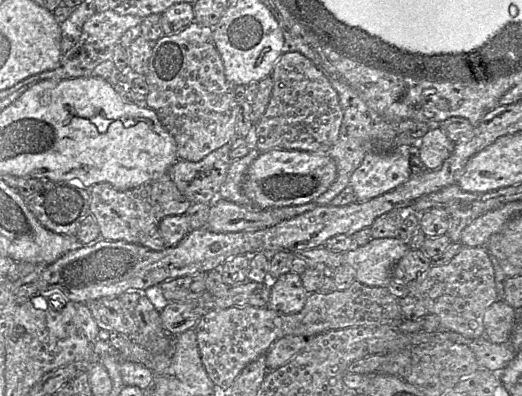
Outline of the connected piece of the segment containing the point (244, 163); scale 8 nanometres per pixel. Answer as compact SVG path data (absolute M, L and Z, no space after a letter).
M256 148L251 149L246 156L231 162L226 179L219 191L219 198L241 206L253 206L244 192L244 183L251 163L259 154L260 152Z

